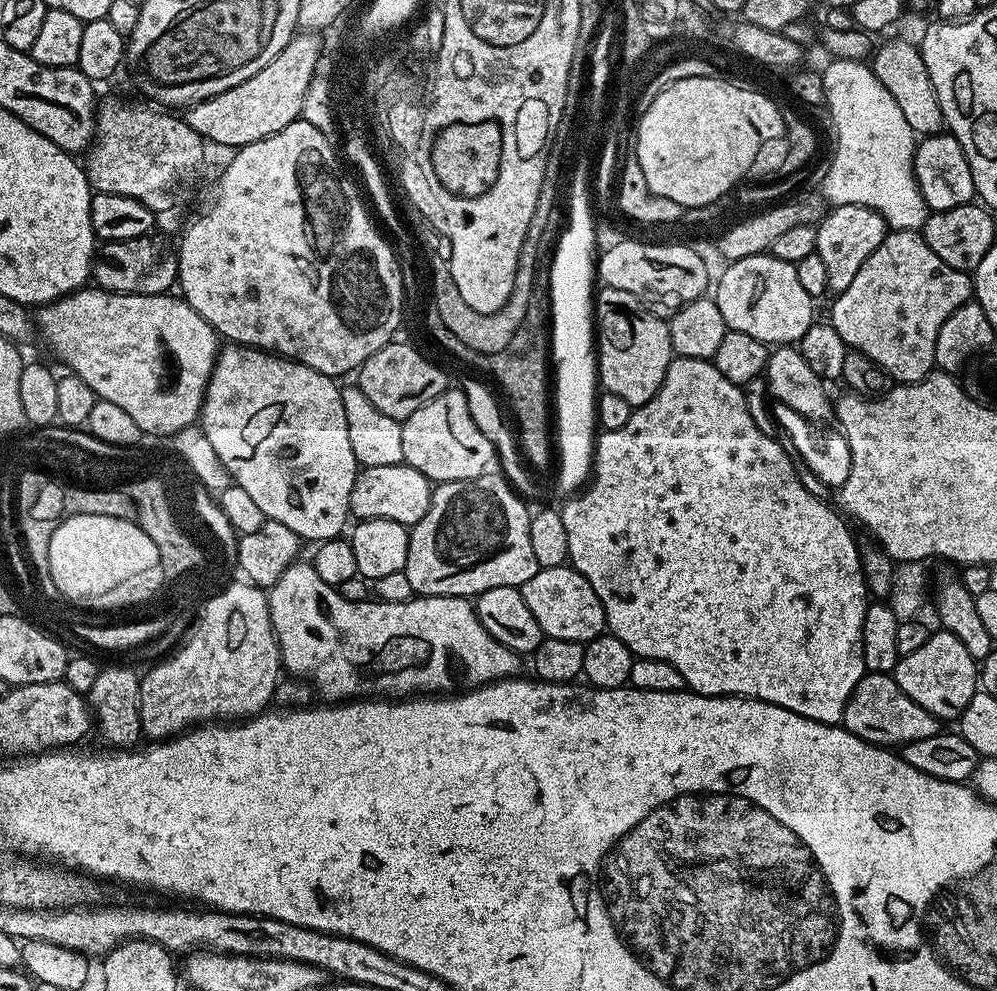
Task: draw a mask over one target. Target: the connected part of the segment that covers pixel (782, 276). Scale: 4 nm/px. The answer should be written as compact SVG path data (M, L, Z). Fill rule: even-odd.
M768 252L731 261L728 269L714 284L714 299L726 326L733 332L750 334L758 342L769 346L792 346L810 330L814 322L812 304L814 297L798 282L796 265L782 262Z

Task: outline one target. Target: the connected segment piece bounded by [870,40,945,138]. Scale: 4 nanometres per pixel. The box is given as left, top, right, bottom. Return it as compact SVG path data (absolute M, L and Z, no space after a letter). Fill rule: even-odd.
M888 40L877 47L870 57L872 73L890 90L894 102L902 109L906 117L904 123L917 137L935 136L945 127L942 106L938 106L938 94L934 94L934 82L930 82L930 74L926 70L926 62L922 62L922 54L915 43L908 40Z

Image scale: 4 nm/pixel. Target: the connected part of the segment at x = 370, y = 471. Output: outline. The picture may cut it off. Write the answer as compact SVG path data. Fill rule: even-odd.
M395 464L394 466L370 466L361 467L356 473L354 490L350 490L350 513L357 521L370 519L392 519L405 526L417 524L426 514L426 510L432 501L433 481L427 480L418 470L414 470L409 464Z

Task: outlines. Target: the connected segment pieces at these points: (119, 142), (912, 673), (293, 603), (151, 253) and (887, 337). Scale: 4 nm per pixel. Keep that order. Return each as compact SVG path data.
M108 100L105 104L103 101L96 109L96 135L86 152L86 171L88 182L96 192L122 194L141 200L152 213L160 214L191 198L196 175L200 172L200 163L204 160L206 141L189 126L187 119L180 117L179 120L176 117L179 115L168 110L156 111L160 112L151 112L140 104L131 108L120 100Z
M943 630L933 631L928 641L914 650L914 654L900 657L894 675L898 686L902 686L909 698L941 722L959 721L962 710L970 706L970 698L974 698L978 690L977 661L970 658L970 650L958 642L953 632Z
M297 562L292 564L278 582L267 589L268 609L272 619L272 629L276 640L280 644L280 663L283 671L289 677L307 680L314 689L317 697L325 696L328 702L347 702L357 698L408 698L413 694L456 694L461 690L481 688L484 684L493 684L495 680L507 680L515 677L520 668L521 657L510 651L502 642L498 642L482 626L476 609L471 599L462 596L416 596L406 602L386 602L369 598L362 602L350 602L342 598L342 594L335 588L330 587L322 578L318 578L318 572L314 570L311 563Z
M155 235L139 236L126 242L104 242L99 245L92 261L91 279L95 287L106 292L135 296L163 296L178 284L177 253L168 244L155 240Z
M889 231L854 282L833 299L830 322L851 351L866 354L897 385L917 384L933 371L942 322L973 296L972 276L946 266L919 231Z

